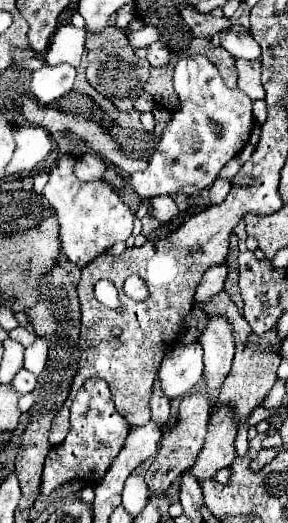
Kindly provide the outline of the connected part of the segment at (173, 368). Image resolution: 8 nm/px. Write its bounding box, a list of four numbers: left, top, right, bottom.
[158,343,202,399]

